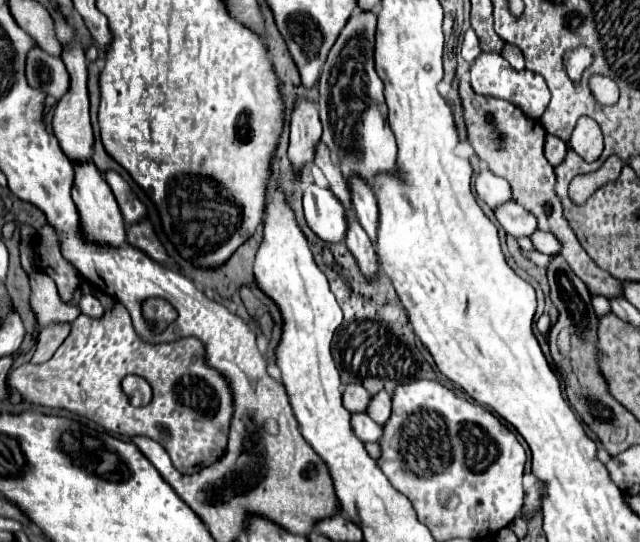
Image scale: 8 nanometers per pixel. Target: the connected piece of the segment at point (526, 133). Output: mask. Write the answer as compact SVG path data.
M466 76L460 80L460 96L464 106L464 120L468 126L468 140L480 160L484 160L496 176L502 176L512 184L514 200L538 218L538 228L542 232L572 232L562 216L560 200L554 194L554 170L542 152L546 134L542 124L538 120L526 118L512 102L474 94Z

